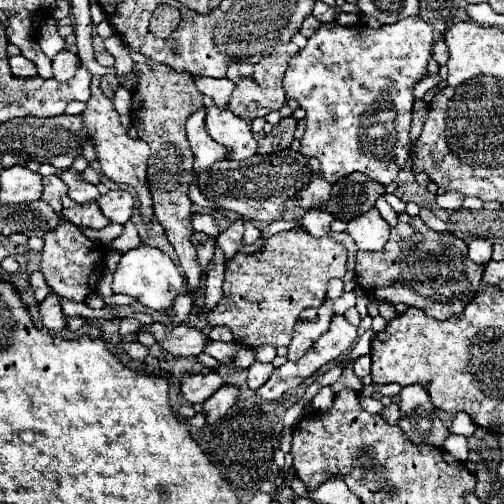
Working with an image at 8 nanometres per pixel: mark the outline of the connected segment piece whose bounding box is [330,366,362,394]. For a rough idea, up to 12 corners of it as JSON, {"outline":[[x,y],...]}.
{"outline":[[352,366],[330,386],[334,394],[348,388],[362,390],[362,382],[354,376]]}

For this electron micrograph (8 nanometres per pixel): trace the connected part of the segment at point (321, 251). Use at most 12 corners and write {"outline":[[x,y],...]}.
{"outline":[[304,228],[226,262],[207,320],[288,346],[348,250]]}

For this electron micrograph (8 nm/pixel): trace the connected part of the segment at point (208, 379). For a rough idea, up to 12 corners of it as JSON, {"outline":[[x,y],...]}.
{"outline":[[218,372],[184,376],[180,392],[194,404],[210,398],[220,386]]}

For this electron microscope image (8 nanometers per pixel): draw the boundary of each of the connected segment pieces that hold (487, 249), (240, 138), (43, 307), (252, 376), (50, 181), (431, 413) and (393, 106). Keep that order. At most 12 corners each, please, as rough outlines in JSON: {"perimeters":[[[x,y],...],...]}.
{"perimeters":[[[476,238],[468,244],[468,256],[476,264],[486,264],[492,244]],[[204,98],[206,128],[226,158],[256,154],[250,126]],[[56,294],[40,302],[46,330],[66,328],[66,316]],[[254,362],[248,368],[248,386],[264,386],[272,364]],[[58,176],[42,180],[42,200],[58,214],[62,212],[60,198],[68,192]],[[424,386],[400,390],[398,426],[414,444],[442,446],[442,424]],[[420,16],[332,20],[290,60],[300,152],[384,186],[412,152]]]}

